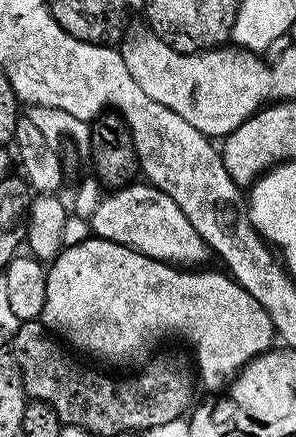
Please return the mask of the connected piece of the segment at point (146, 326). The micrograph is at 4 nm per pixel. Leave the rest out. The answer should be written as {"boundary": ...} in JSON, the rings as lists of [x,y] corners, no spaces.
{"boundary":[[[91,235],[79,245],[63,248],[49,262],[44,311],[40,320],[51,333],[64,339],[65,344],[79,354],[87,353],[114,365],[141,362],[159,348],[157,345],[165,337],[179,337],[194,348],[192,357],[196,362],[196,377],[201,388],[203,385],[206,389],[221,390],[253,357],[260,356],[275,344],[276,334],[272,319],[268,319],[268,311],[264,311],[264,307],[260,307],[260,303],[256,303],[256,299],[252,299],[252,295],[248,295],[238,281],[225,271],[217,273],[208,268],[193,269],[167,264],[120,243]]]}

